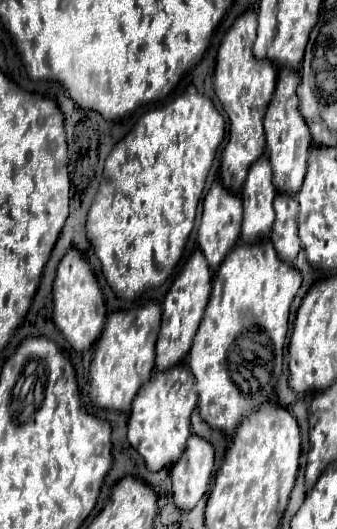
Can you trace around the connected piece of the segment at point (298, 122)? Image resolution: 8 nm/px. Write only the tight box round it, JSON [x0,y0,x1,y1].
[265,69,311,195]

